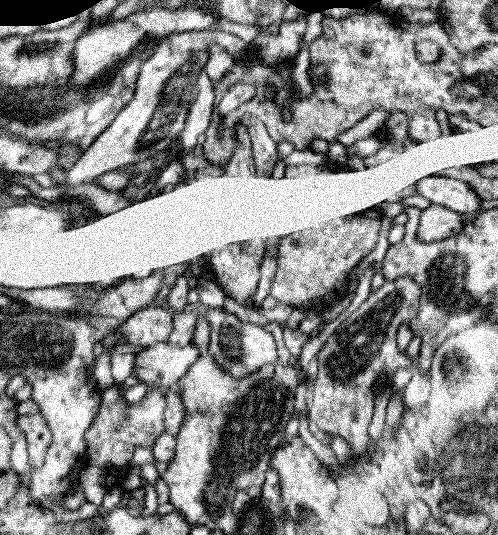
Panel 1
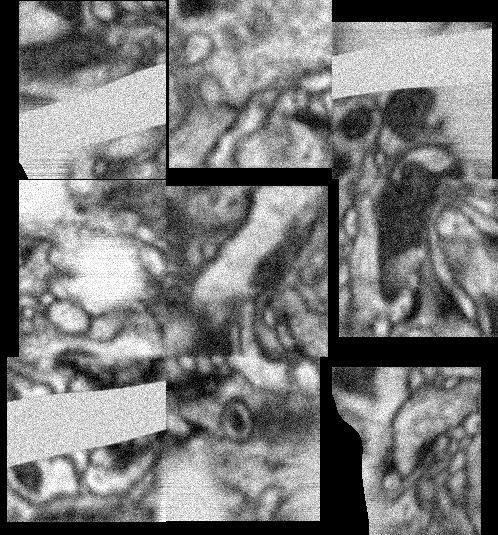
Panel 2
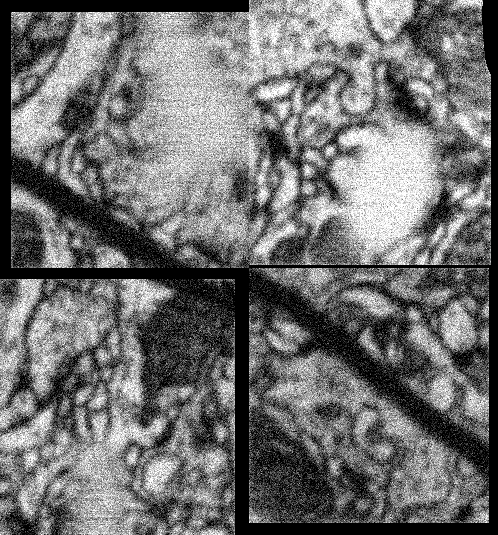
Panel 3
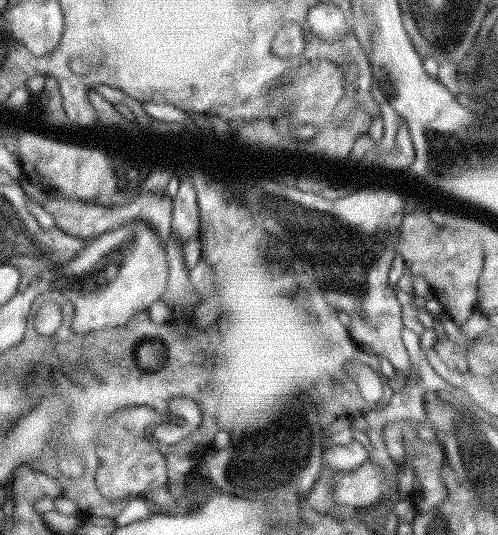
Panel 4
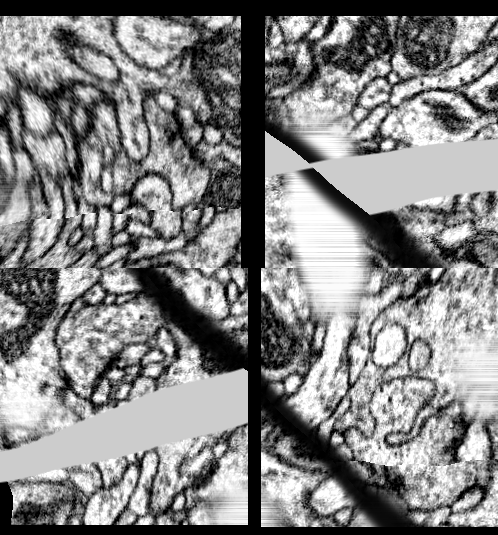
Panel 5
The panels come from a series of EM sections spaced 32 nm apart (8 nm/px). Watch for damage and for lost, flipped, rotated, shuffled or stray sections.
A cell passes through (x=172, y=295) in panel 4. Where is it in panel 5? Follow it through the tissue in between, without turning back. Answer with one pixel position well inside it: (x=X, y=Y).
(x=367, y=130)

